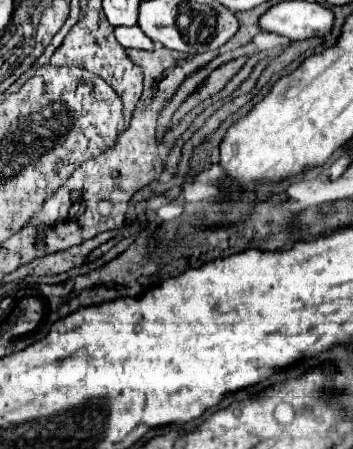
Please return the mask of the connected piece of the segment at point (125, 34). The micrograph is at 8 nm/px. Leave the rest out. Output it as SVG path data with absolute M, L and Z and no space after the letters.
M120 26L114 30L116 40L124 48L138 48L138 50L154 50L154 42L140 30L140 26Z

